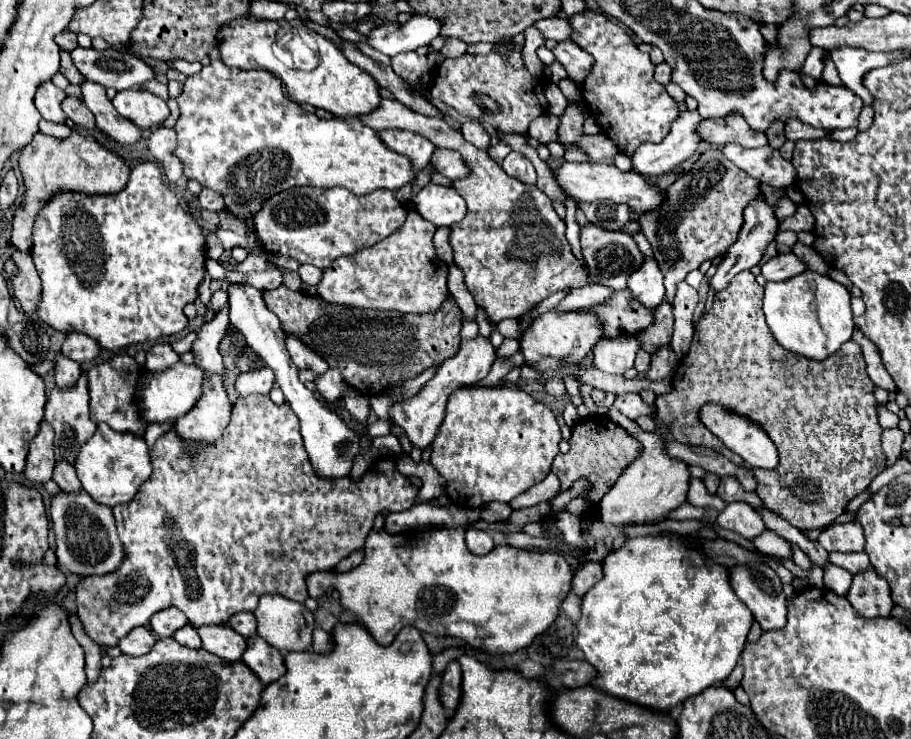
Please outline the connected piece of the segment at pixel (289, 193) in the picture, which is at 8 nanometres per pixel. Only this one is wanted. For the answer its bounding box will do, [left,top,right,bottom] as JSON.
[254,186,406,270]

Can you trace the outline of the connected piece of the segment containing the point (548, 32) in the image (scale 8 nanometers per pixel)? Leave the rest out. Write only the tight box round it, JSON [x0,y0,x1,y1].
[534,16,572,42]

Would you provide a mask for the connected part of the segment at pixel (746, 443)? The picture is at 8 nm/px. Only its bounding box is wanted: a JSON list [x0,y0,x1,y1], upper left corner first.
[700,404,778,468]

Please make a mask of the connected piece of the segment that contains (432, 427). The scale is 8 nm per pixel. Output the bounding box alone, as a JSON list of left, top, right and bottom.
[390,334,496,450]

